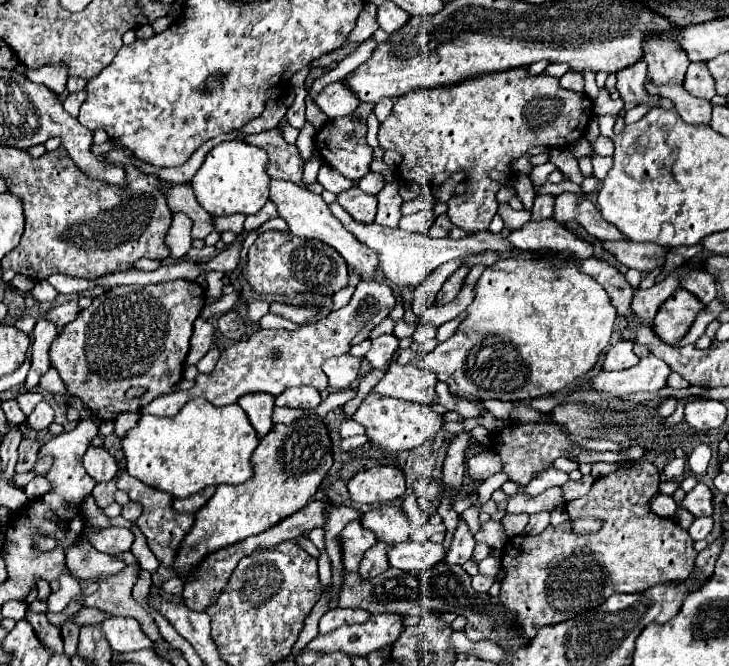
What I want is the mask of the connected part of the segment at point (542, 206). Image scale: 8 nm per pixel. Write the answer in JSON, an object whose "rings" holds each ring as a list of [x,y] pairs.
{"rings":[[[549,194],[537,196],[535,202],[533,202],[533,208],[531,208],[531,220],[547,220],[547,218],[551,218],[551,212],[553,212],[551,200],[553,200],[553,196],[549,196]]]}

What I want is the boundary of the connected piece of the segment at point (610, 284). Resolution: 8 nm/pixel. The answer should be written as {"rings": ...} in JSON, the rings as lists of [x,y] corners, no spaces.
{"rings":[[[597,258],[581,260],[581,272],[589,274],[591,278],[595,278],[603,286],[603,290],[609,294],[615,310],[619,314],[623,314],[625,320],[629,322],[631,320],[631,296],[633,296],[633,292],[631,292],[631,286],[627,284],[625,276],[619,270],[615,270],[613,266],[609,266],[607,262],[597,260]]]}

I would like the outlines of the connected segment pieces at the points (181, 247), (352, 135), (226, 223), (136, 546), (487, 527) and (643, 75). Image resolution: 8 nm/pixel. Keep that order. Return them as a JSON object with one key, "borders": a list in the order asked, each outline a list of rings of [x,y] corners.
{"borders":[[[[183,212],[173,214],[173,224],[167,232],[167,246],[171,250],[171,258],[183,258],[191,248],[191,218]]],[[[361,102],[357,106],[357,110],[349,116],[343,116],[343,118],[335,118],[335,120],[329,120],[321,130],[319,130],[319,136],[315,136],[315,150],[317,154],[331,166],[331,168],[337,168],[343,176],[351,178],[351,180],[361,180],[367,172],[369,172],[369,164],[371,164],[371,146],[367,144],[365,140],[365,134],[367,134],[367,116],[373,112],[373,104],[367,104],[367,102]]],[[[239,214],[227,216],[227,218],[215,218],[215,228],[217,228],[219,232],[231,230],[231,232],[235,232],[237,236],[241,236],[241,234],[245,232],[245,230],[243,230],[243,222],[245,222],[245,216],[239,216]]],[[[136,523],[132,524],[131,531],[135,536],[135,542],[131,546],[131,552],[140,563],[140,567],[143,570],[150,572],[155,571],[159,567],[160,563],[151,552],[147,545],[145,536]]],[[[489,520],[480,526],[480,530],[474,536],[476,543],[486,543],[492,549],[503,549],[508,537],[506,536],[501,522]]],[[[643,60],[623,68],[617,72],[617,90],[625,102],[657,102],[659,98],[649,96],[643,92],[643,82],[647,82],[647,64]]]]}

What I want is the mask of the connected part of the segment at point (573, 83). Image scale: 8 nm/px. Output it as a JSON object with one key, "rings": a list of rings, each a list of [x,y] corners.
{"rings":[[[569,70],[569,72],[561,78],[561,86],[563,86],[563,88],[569,88],[569,90],[575,90],[575,92],[583,92],[583,74]]]}

